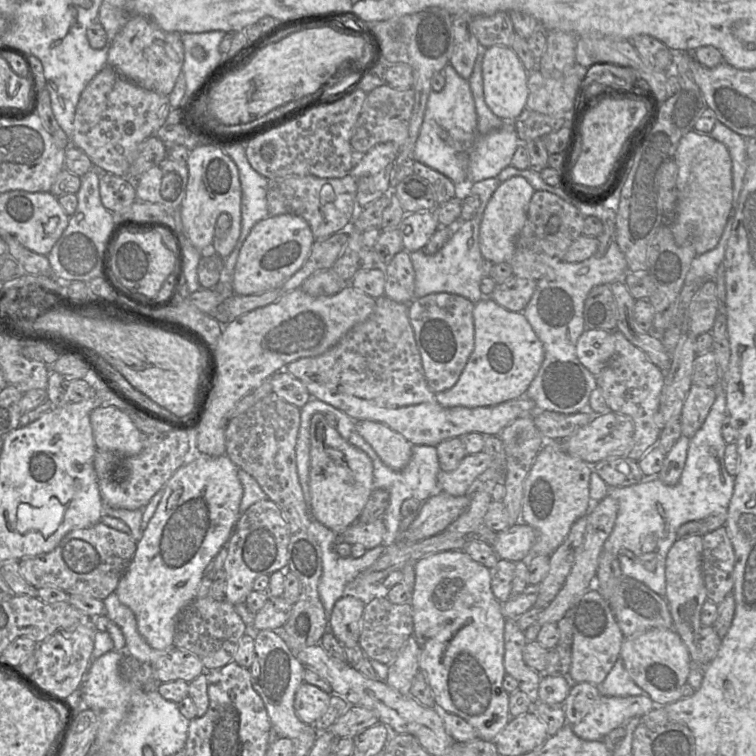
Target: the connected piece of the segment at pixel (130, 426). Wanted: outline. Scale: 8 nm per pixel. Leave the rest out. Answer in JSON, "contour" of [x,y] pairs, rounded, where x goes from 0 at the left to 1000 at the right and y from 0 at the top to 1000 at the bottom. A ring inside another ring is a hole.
{"contour":[[[132,537],[119,548],[128,595],[183,602],[190,591],[192,575],[172,552],[151,537]]]}

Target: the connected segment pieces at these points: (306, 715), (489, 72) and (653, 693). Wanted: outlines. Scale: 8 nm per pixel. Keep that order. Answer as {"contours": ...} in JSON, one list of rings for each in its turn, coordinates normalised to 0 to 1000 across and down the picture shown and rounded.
{"contours":[[[[402,902],[392,914],[389,939],[399,955],[414,960],[415,955],[430,944],[435,930],[437,918],[413,905]]],[[[653,60],[643,65],[638,79],[640,132],[656,153],[663,157],[683,157],[696,144],[698,97],[675,62]]],[[[862,831],[835,843],[825,841],[820,870],[836,899],[857,918],[866,934],[878,934],[903,923],[902,910],[917,874],[892,832]]]]}

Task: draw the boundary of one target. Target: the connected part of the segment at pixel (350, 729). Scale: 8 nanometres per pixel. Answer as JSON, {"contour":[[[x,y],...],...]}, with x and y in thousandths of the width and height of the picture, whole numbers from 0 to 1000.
{"contour":[[[462,933],[459,939],[434,963],[434,967],[448,976],[467,976],[500,955],[501,948],[496,940]]]}

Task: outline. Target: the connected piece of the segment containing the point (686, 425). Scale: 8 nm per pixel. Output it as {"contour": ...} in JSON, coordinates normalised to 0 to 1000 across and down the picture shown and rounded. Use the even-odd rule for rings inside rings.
{"contour":[[[915,508],[901,544],[902,575],[914,581],[926,567],[947,528],[948,513]]]}

